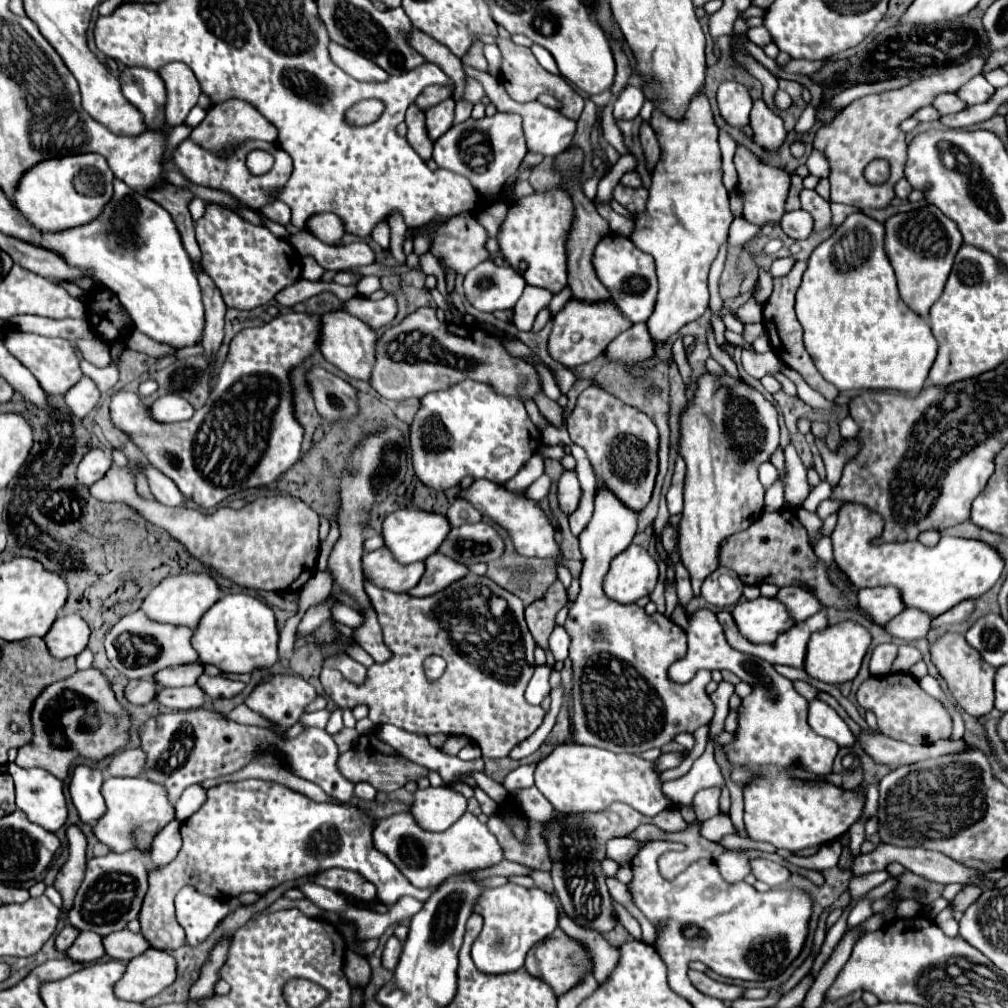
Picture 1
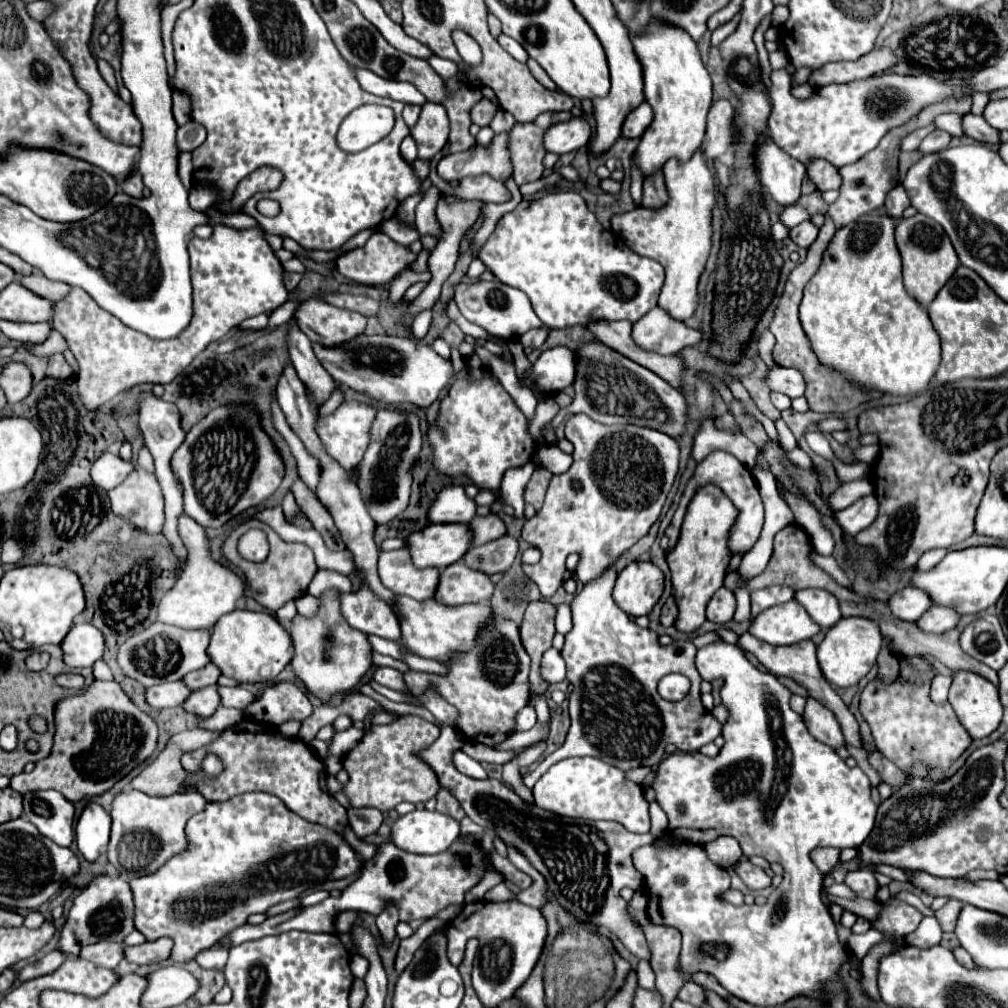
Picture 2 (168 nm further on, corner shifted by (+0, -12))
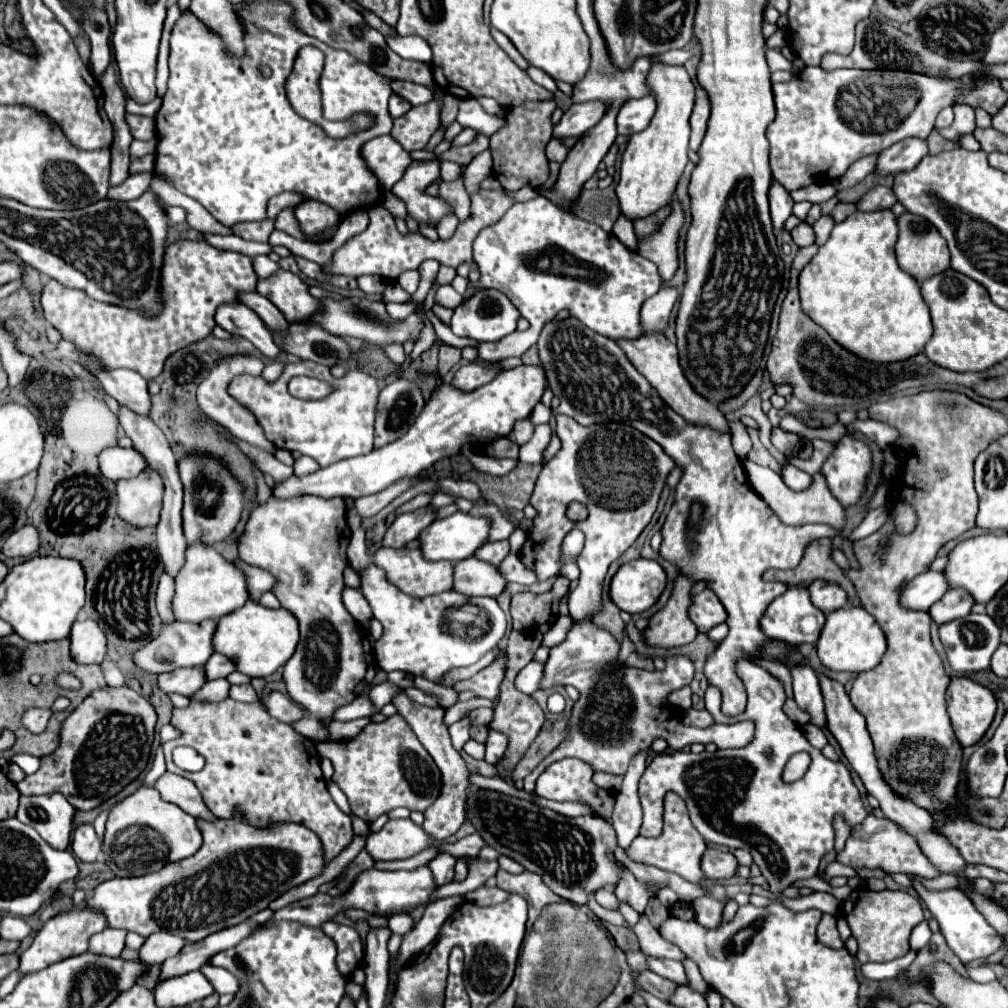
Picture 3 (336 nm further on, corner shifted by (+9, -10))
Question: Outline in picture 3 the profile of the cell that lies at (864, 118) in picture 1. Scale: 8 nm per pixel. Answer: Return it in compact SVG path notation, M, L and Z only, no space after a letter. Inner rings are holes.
M823 215L821 219L815 221L813 229L815 229L815 233L817 233L817 241L815 241L815 245L821 247L821 245L829 239L829 233L831 233L831 229L833 229L833 221L831 221L831 217L829 217L829 215Z

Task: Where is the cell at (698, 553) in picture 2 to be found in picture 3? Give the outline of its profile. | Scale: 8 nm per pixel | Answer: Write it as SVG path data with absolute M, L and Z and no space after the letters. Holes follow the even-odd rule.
M679 577L675 581L673 597L661 611L657 611L649 619L649 625L643 631L645 645L657 649L671 649L687 645L697 637L697 627L687 615L687 609L691 605L691 587L693 581L689 581L687 577Z

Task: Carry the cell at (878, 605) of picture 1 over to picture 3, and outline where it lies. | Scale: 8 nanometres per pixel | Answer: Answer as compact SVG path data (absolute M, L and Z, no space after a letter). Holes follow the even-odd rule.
M927 571L915 577L901 595L901 605L917 611L927 611L949 589L947 577L937 571Z

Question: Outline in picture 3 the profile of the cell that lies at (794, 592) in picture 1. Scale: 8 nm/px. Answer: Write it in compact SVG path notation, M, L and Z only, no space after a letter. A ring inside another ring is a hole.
M813 581L809 585L811 601L815 607L819 607L823 613L831 613L835 609L841 609L849 605L845 589L841 589L837 583L825 583L825 581Z

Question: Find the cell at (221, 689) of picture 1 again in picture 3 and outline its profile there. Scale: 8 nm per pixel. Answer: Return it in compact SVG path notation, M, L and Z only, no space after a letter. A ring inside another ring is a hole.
M231 685L231 699L243 701L243 703L253 703L259 699L259 695L251 685Z

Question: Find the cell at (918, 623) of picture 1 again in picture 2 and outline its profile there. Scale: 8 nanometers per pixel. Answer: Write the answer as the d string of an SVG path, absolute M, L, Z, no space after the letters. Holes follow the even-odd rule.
M932 605L920 619L918 619L918 629L922 629L924 633L946 633L950 629L954 629L954 625L958 623L960 615L954 609L948 607L938 607Z

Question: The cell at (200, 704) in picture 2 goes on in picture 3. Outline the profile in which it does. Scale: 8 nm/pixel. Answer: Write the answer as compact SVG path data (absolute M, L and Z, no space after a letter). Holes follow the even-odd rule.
M217 679L217 681L207 681L195 695L193 699L197 701L223 701L229 697L229 681L227 679Z

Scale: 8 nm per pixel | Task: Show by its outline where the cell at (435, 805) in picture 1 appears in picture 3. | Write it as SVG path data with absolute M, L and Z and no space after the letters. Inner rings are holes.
M411 819L387 821L379 833L371 833L367 837L365 851L373 861L395 861L407 859L415 853L431 847L431 837L415 825Z

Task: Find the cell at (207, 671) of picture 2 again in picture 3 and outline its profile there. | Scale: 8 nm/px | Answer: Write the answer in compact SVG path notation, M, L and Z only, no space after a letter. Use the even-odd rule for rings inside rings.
M213 653L211 659L205 663L205 671L207 671L207 679L219 679L237 671L237 665L231 659L225 659L225 655Z

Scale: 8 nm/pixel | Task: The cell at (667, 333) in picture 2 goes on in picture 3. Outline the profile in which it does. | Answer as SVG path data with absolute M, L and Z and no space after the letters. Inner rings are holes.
M663 285L657 295L647 299L641 309L641 325L645 333L649 331L665 331L669 323L669 315L673 311L673 305L679 297L679 291L671 285Z

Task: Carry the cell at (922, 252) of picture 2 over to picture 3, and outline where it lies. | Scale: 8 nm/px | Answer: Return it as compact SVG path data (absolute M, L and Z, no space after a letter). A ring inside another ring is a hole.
M903 213L899 217L899 241L895 245L895 251L897 251L897 261L901 269L911 273L917 281L933 277L949 267L949 249L947 249L945 239L933 227L933 223L913 213Z

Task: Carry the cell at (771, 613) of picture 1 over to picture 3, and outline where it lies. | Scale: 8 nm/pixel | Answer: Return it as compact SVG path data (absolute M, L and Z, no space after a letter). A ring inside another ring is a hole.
M795 585L795 587L789 587L785 591L785 595L777 597L767 613L763 615L761 619L761 629L767 637L773 637L773 639L781 639L781 641L787 641L791 645L801 645L801 643L815 643L819 639L819 633L825 625L825 613L821 609L817 609L813 603L811 603L811 597L809 597L809 589L807 587L801 587L801 585Z

